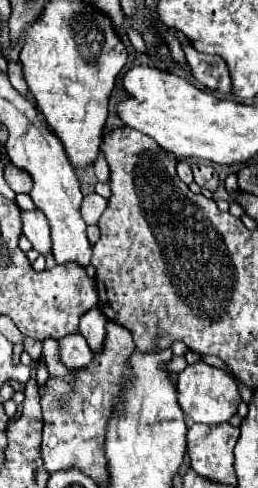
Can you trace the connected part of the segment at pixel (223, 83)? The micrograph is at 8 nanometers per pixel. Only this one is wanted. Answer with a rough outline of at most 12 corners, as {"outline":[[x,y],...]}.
{"outline":[[178,32],[192,76],[210,90],[232,94],[226,62],[196,52]]}

